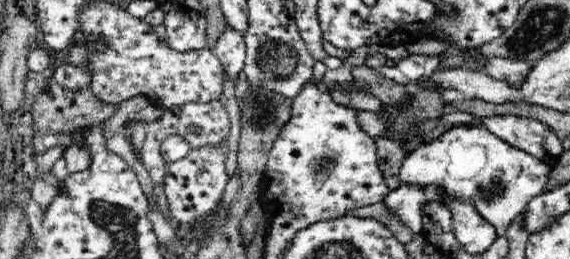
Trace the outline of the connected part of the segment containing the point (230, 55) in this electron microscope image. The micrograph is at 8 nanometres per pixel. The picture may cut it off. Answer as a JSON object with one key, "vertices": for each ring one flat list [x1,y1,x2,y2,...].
{"vertices":[[228,24,226,32,220,37,217,45,209,49,220,60,222,70,227,72,235,83,239,72,244,70,244,60,246,57,244,36,231,29]]}

